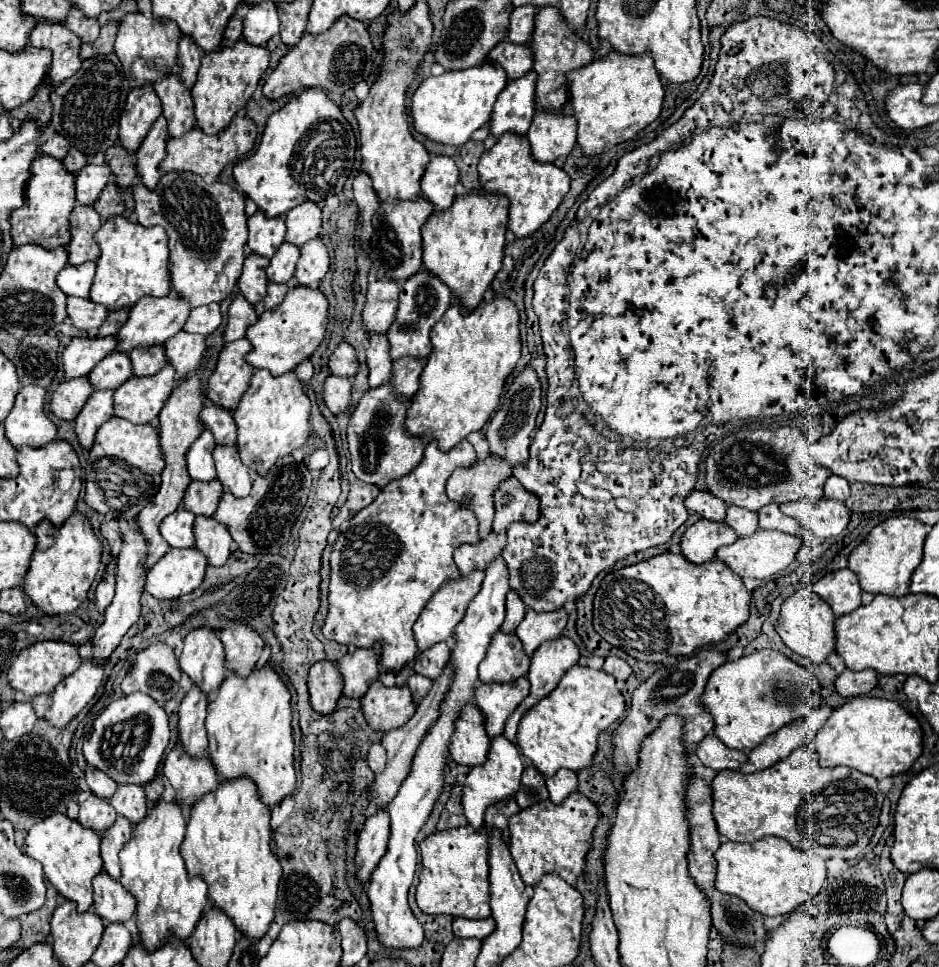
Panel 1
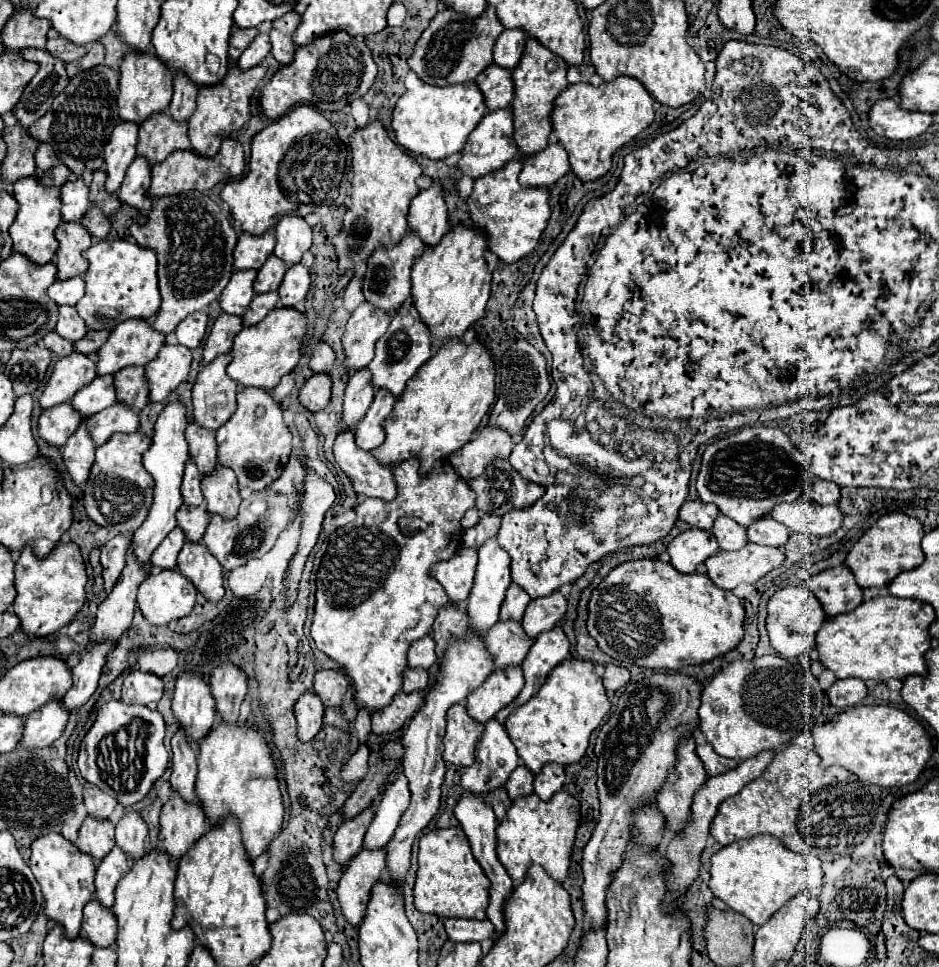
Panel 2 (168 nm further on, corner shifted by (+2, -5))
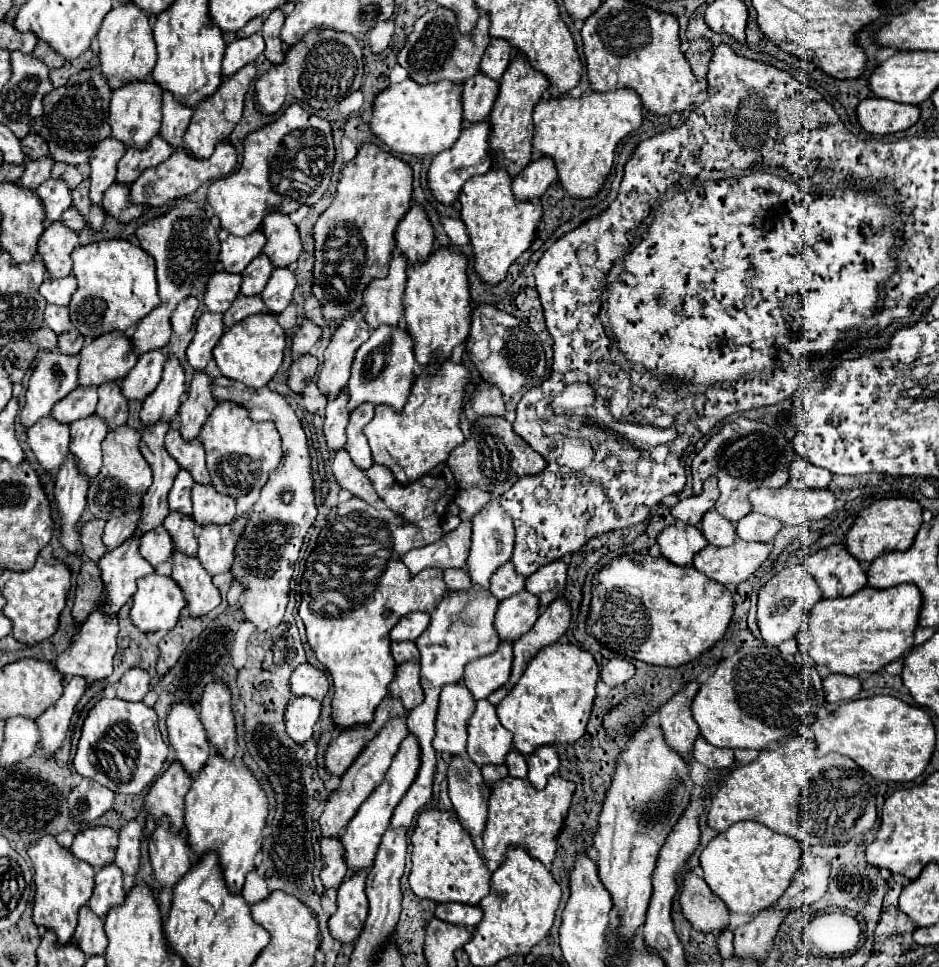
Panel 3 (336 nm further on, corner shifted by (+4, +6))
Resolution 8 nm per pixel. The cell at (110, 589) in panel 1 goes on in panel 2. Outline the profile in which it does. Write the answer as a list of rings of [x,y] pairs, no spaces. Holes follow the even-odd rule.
[[[117,535],[101,547],[105,593],[109,593],[109,589],[113,589],[113,585],[117,583],[117,577],[121,575],[121,569],[125,567],[125,551],[129,547],[129,539],[131,537],[127,537],[127,535]]]

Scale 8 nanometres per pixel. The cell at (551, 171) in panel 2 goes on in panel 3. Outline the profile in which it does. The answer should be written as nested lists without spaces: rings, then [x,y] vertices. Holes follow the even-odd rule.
[[[549,158],[531,162],[517,178],[513,178],[515,200],[537,200],[557,180],[557,170]]]

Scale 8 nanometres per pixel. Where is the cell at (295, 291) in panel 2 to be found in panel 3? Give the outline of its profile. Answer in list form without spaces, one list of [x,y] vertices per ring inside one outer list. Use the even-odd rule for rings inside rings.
[[[279,268],[271,274],[267,286],[263,288],[261,292],[261,298],[265,302],[265,310],[267,314],[279,314],[283,312],[289,304],[291,304],[291,298],[293,298],[293,290],[297,286],[297,280],[295,280],[295,274],[287,268]]]

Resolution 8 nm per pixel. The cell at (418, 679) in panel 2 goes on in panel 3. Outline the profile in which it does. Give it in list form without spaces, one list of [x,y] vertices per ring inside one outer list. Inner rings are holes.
[[[391,642],[391,656],[397,664],[407,660],[419,660],[419,650],[415,642]]]

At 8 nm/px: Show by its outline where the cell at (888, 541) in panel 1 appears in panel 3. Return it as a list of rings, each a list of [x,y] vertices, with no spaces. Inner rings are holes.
[[[885,498],[875,500],[871,506],[859,512],[851,530],[847,532],[847,550],[859,562],[873,562],[877,556],[891,550],[909,550],[915,534],[921,526],[921,504],[909,498]]]

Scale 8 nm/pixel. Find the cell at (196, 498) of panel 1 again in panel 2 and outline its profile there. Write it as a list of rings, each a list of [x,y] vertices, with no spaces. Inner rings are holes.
[[[181,505],[181,509],[177,511],[177,525],[185,531],[189,541],[201,541],[209,521],[211,521],[211,517],[209,517],[209,513],[205,513],[203,507]]]

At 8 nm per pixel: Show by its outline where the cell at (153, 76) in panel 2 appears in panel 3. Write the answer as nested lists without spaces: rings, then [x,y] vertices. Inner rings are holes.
[[[153,80],[123,84],[111,96],[109,108],[109,124],[111,124],[111,138],[123,142],[127,148],[145,150],[155,134],[161,128],[161,96],[163,90]]]

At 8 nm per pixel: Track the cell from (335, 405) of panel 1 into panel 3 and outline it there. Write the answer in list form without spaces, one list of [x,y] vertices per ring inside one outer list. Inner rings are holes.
[[[303,354],[291,364],[287,374],[287,386],[293,392],[303,392],[303,388],[315,376],[315,372],[317,372],[317,358],[311,354]]]

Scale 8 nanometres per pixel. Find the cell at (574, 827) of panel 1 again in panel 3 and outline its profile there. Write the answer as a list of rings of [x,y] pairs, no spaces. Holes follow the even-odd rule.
[[[505,776],[491,788],[489,814],[483,830],[483,856],[491,862],[503,862],[509,846],[519,846],[537,858],[547,868],[551,866],[557,850],[557,834],[567,816],[575,784],[561,776],[551,776],[543,790],[535,790],[527,780]]]

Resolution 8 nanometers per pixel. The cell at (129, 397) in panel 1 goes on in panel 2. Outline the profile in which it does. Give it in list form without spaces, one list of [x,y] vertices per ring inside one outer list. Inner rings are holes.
[[[117,401],[109,407],[109,409],[103,409],[101,413],[95,413],[91,419],[89,419],[89,427],[91,427],[91,435],[95,439],[95,445],[103,445],[113,433],[133,433],[139,429],[139,413],[133,411],[133,409],[125,409],[125,405],[117,405]]]

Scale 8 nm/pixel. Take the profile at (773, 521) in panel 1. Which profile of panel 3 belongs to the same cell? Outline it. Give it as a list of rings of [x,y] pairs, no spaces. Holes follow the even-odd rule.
[[[751,512],[735,524],[735,532],[737,532],[737,538],[745,542],[773,542],[781,526],[783,524],[775,518]]]

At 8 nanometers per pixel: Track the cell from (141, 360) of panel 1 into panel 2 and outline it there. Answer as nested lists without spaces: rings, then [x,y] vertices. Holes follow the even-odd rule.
[[[125,367],[115,373],[117,399],[125,401],[133,409],[143,409],[149,401],[149,381],[145,377],[145,367]]]

